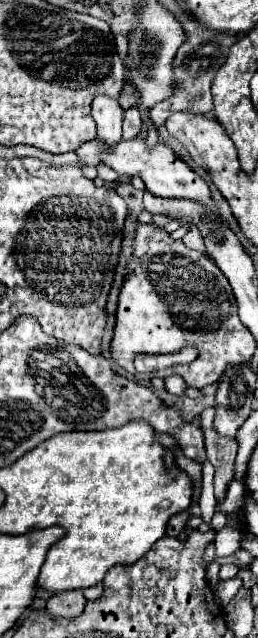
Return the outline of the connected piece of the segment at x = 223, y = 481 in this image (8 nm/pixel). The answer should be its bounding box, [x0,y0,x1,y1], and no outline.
[201,407,237,503]

